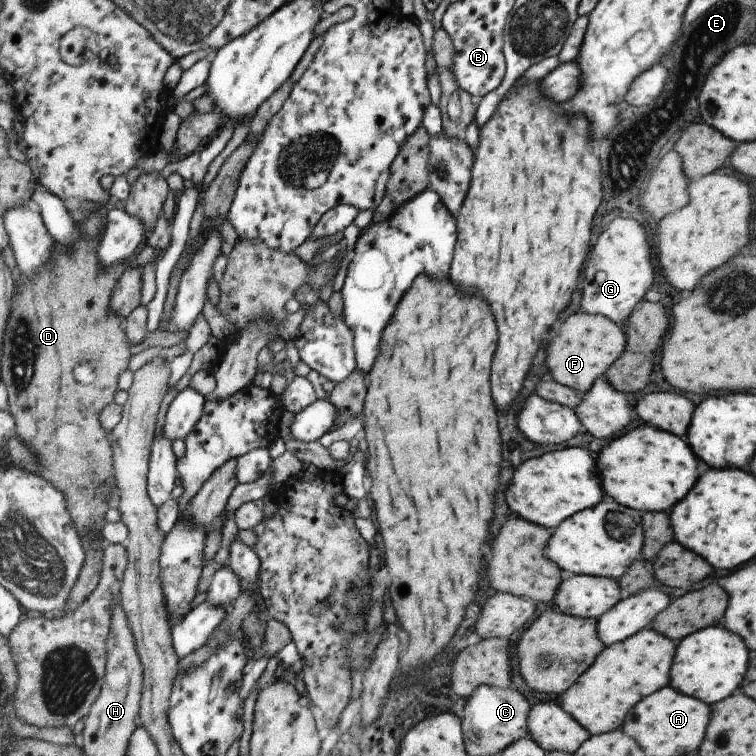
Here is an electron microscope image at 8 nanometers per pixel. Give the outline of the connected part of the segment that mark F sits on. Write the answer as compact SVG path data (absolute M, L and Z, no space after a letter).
M579 311L579 314L574 313L563 322L561 332L550 342L546 364L549 364L551 374L557 382L585 394L599 377L605 376L614 366L623 352L625 341L620 326L610 318Z

